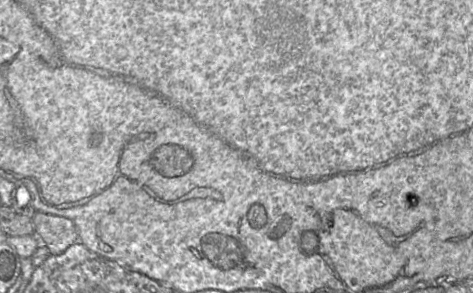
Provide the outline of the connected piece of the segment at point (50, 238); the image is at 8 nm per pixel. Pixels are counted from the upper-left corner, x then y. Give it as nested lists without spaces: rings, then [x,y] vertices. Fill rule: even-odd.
[[[36,211],[31,218],[34,235],[44,244],[50,255],[62,254],[78,241],[78,231],[67,217]]]

